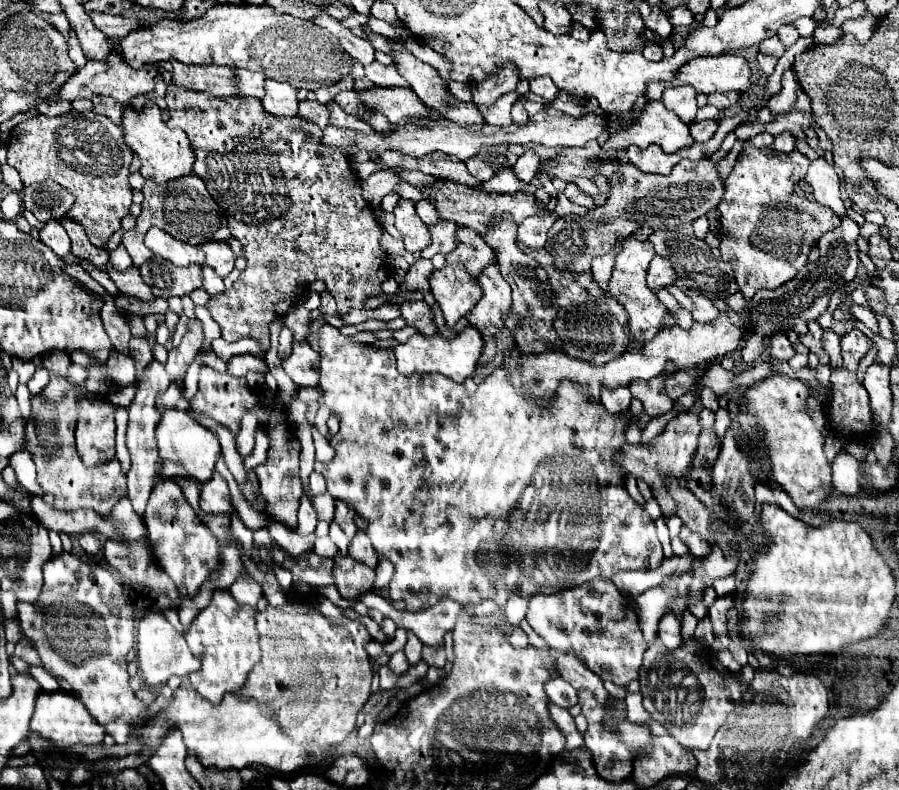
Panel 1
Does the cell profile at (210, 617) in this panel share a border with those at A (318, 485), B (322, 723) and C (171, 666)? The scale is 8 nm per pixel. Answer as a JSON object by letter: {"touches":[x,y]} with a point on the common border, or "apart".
{"A":"apart","B":{"touches":[259,648]},"C":{"touches":[193,654]}}

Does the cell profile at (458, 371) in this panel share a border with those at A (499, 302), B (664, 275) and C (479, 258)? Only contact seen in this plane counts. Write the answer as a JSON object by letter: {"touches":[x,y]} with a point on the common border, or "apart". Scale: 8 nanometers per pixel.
{"A":{"touches":[483,338]},"B":"apart","C":"apart"}

